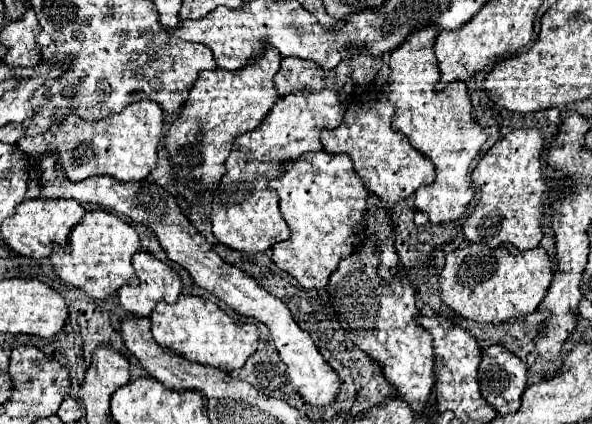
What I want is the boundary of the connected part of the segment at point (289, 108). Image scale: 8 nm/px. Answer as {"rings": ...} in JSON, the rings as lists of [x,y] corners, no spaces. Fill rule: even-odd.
{"rings":[[[338,91],[290,93],[276,101],[260,127],[234,139],[232,153],[226,159],[226,175],[214,189],[210,215],[214,237],[220,243],[236,251],[256,253],[290,237],[290,229],[280,215],[278,193],[270,189],[268,183],[274,177],[280,177],[282,165],[302,157],[304,153],[316,153],[322,149],[320,131],[336,129],[342,123],[348,101],[350,97]]]}

